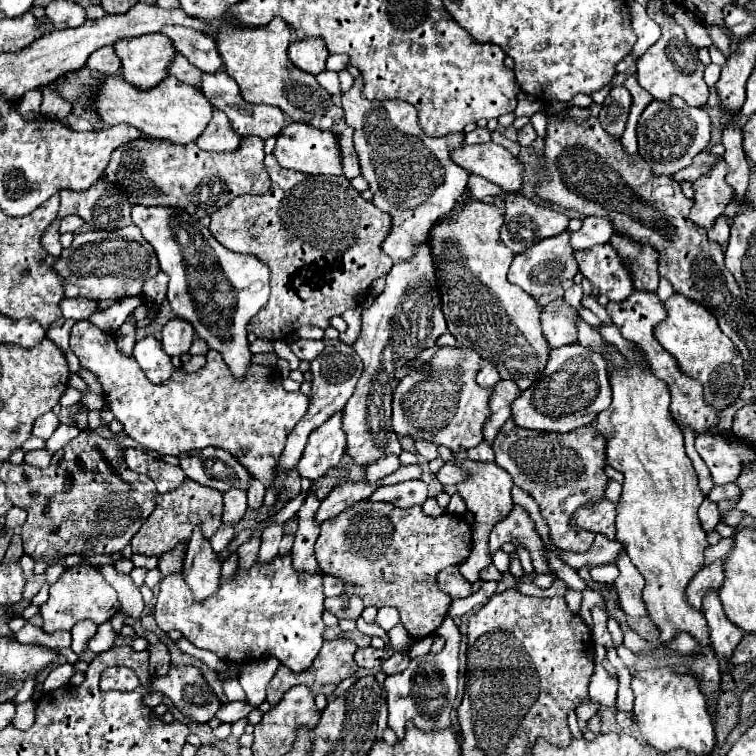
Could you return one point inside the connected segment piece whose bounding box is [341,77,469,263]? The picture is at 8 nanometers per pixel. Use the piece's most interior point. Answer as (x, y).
(411, 176)

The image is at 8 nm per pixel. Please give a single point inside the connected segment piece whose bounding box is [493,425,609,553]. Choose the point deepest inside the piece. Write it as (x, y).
(562, 471)

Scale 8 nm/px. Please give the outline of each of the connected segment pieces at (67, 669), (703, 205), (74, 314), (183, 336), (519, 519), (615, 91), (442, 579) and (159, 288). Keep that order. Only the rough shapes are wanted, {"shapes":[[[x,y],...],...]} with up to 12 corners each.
{"shapes":[[[64,663],[49,673],[43,690],[50,693],[69,684],[73,665]],[[727,163],[715,165],[693,183],[691,219],[705,229],[733,199]],[[65,297],[59,307],[65,319],[87,319],[97,311],[93,299]],[[175,317],[163,327],[163,351],[189,353],[191,323]],[[521,505],[491,529],[489,553],[507,541],[531,551],[535,571],[551,573],[541,537]],[[613,87],[599,113],[611,137],[621,137],[629,107],[629,91]],[[458,566],[443,569],[439,587],[451,597],[469,597],[471,583]],[[163,271],[143,285],[149,299],[161,303],[167,293]]]}

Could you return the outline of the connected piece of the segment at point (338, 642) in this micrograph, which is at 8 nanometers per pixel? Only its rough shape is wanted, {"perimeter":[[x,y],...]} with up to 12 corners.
{"perimeter":[[343,637],[325,641],[311,669],[295,673],[315,695],[333,695],[359,669],[357,645]]}

